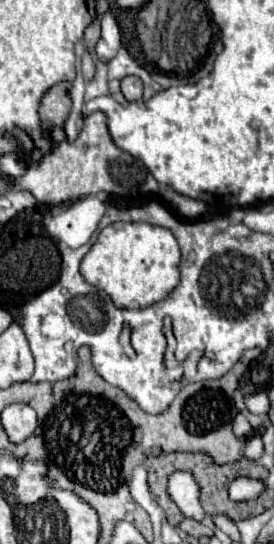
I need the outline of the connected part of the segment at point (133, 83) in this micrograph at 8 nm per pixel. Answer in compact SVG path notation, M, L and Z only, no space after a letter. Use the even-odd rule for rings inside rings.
M125 77L121 81L121 91L127 101L139 101L143 95L143 83L139 77Z

